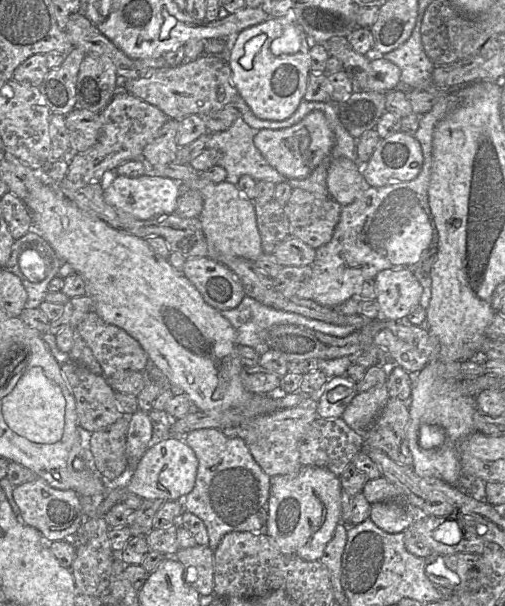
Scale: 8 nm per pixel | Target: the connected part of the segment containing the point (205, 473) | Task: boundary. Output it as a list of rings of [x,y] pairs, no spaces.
[[[216,428],[197,429],[182,438],[193,449],[198,459],[195,486],[184,498],[182,505],[184,511],[195,514],[206,525],[209,547],[214,551],[229,532],[264,532],[259,510],[268,507],[271,477],[256,462],[245,441],[240,437],[228,437]]]

